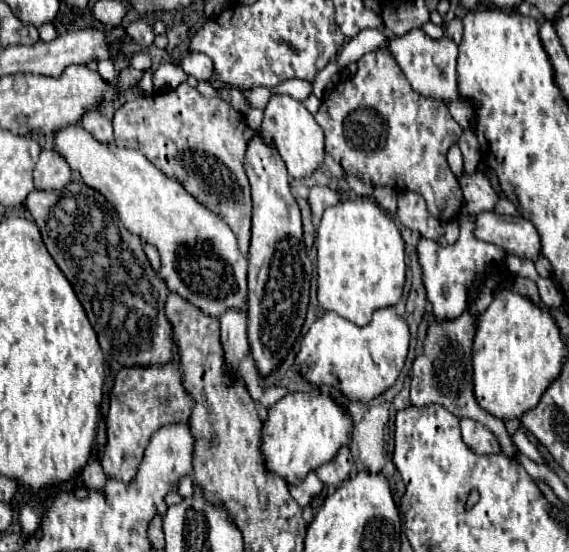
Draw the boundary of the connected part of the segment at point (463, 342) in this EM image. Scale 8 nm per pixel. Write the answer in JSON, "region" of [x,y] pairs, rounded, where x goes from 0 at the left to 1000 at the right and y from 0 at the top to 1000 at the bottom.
{"region":[[[815,565],[808,576],[794,583],[759,583],[752,594],[752,609],[745,616],[745,641],[728,652],[724,663],[724,696],[721,696],[721,725],[728,736],[752,736],[752,732],[773,732],[787,746],[794,746],[801,757],[833,757],[847,764],[861,783],[872,786],[872,793],[882,804],[882,819],[896,830],[903,830],[903,804],[886,775],[882,761],[872,761],[858,746],[851,746],[833,717],[830,717],[830,656],[826,656],[826,634],[830,634],[830,612],[833,612],[833,576]]]}

